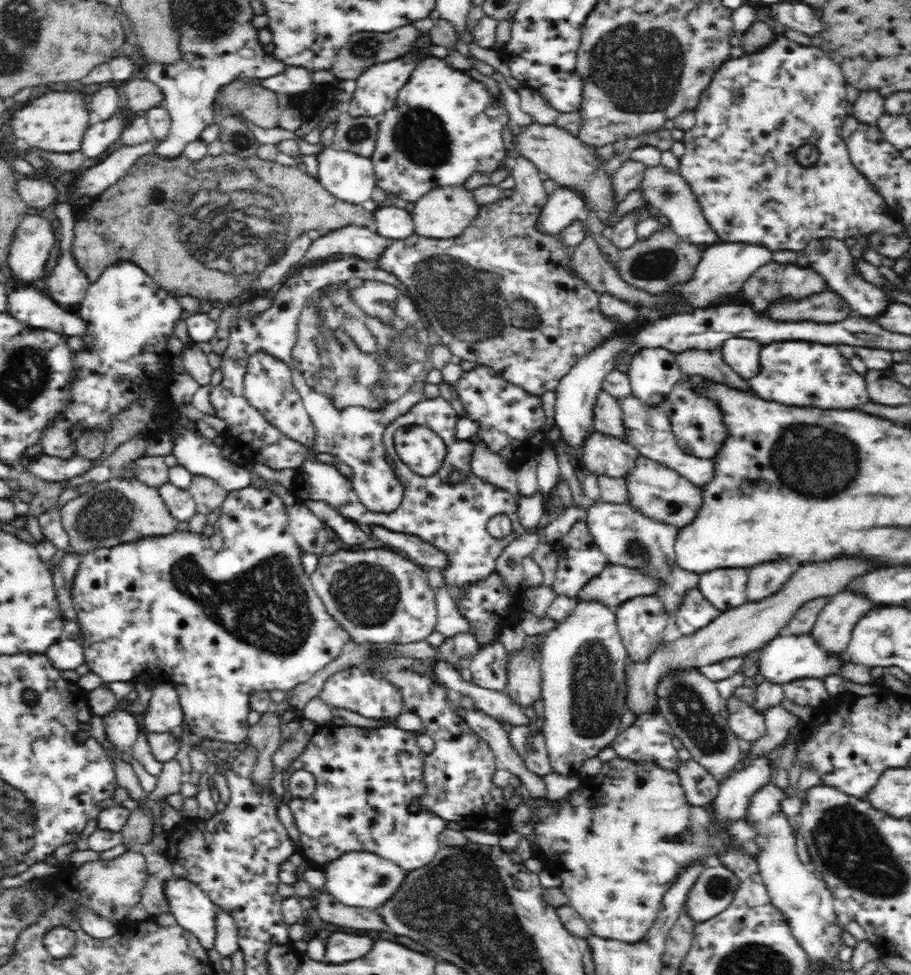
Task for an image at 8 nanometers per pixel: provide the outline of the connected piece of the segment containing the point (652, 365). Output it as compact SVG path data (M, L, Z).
M662 346L637 348L626 361L633 393L641 400L656 404L663 402L677 382L687 375L680 368L675 352Z

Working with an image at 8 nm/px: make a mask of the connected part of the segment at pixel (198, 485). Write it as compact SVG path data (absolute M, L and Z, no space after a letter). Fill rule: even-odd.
M196 475L188 488L200 514L210 514L222 506L229 493L214 479Z

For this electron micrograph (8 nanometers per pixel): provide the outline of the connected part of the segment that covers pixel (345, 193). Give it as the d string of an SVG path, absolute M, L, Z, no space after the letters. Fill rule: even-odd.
M322 143L316 155L318 160L318 177L325 190L340 201L352 204L364 204L372 200L372 193L377 186L375 164L371 157L354 154L352 151L336 148L332 143Z

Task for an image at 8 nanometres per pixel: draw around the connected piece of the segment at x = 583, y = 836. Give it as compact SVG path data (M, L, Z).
M616 758L610 762L603 763L603 766L600 770L600 773L594 775L594 776L583 776L580 778L580 786L576 788L572 794L569 796L568 801L559 801L556 802L556 804L552 804L552 806L548 806L545 803L545 800L542 800L542 802L538 802L538 804L535 804L535 802L532 801L532 809L534 809L534 817L535 821L534 825L536 825L536 833L538 833L538 841L540 841L540 847L543 848L541 860L543 860L544 867L546 870L550 871L550 874L556 875L556 877L560 878L562 881L562 887L564 890L564 893L568 896L569 905L574 908L582 918L586 919L586 922L590 925L590 928L592 930L593 935L598 936L600 938L608 938L614 941L621 941L624 943L629 944L635 944L636 942L639 942L642 938L645 938L645 935L648 934L648 932L651 930L651 926L655 923L656 918L658 917L662 900L664 897L664 894L666 893L666 890L670 888L672 885L672 882L676 879L676 876L680 874L680 870L686 866L686 863L689 863L694 857L699 857L700 855L706 855L706 858L710 856L712 858L712 862L715 862L714 856L715 852L718 849L721 849L721 846L723 845L723 842L730 838L734 839L734 841L740 841L740 843L744 843L746 845L746 849L748 849L748 853L752 853L752 855L755 856L757 853L757 848L755 847L755 842L753 842L753 834L752 831L749 829L749 826L745 824L745 819L740 820L740 822L736 822L728 832L722 832L722 834L717 834L717 832L713 832L713 830L707 830L707 824L708 822L708 809L702 809L702 808L696 808L695 806L690 806L686 799L684 798L684 793L679 781L679 776L676 772L666 772L665 770L660 770L657 768L657 766L654 766L652 762L644 762L644 764L634 764L633 762L628 762L627 760L622 760L620 758Z

